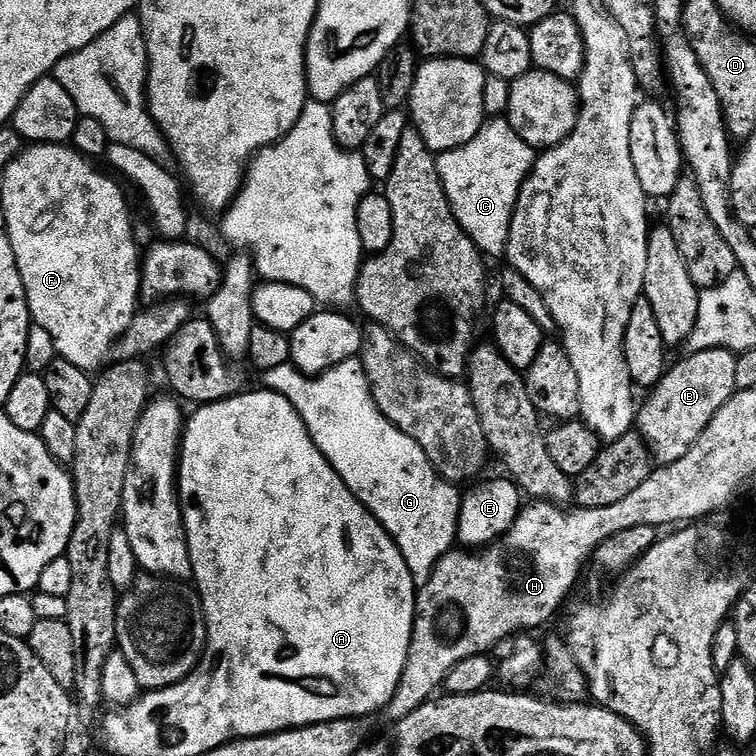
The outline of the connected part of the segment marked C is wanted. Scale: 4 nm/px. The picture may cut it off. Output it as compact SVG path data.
M507 118L489 119L467 145L437 155L438 174L452 213L485 257L503 257L507 253L508 227L522 186L528 181L537 159L537 149L514 132Z

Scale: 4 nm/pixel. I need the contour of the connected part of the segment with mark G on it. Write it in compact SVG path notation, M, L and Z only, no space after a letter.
M360 359L342 361L326 369L320 375L304 375L293 363L277 366L275 370L266 370L262 374L263 387L270 392L282 394L298 410L314 446L322 450L322 454L334 466L334 470L346 482L346 486L370 510L370 514L390 534L390 538L402 550L402 558L406 558L406 566L410 566L410 574L418 586L423 586L432 576L436 564L447 552L453 551L458 537L458 518L462 492L457 485L444 480L434 470L430 458L426 458L426 450L414 442L398 426L391 424L378 410L372 397L370 382L366 378L364 363Z

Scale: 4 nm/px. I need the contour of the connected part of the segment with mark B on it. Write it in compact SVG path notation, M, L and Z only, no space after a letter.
M708 349L685 357L669 367L656 387L647 393L648 401L645 404L643 401L636 413L635 427L648 443L653 461L660 466L686 458L702 430L710 426L710 418L714 418L738 391L734 382L738 375L737 353L729 349Z

